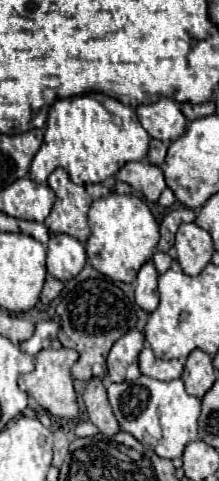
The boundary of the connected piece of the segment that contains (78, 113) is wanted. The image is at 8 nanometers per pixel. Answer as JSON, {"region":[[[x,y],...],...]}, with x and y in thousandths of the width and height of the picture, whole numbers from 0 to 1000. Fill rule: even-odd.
{"region":[[[466,193],[265,206],[219,231],[201,293],[146,331],[137,372],[201,380],[247,351],[283,347],[347,385],[475,380],[584,335],[648,335],[676,318],[676,301],[685,285],[603,222]]]}

